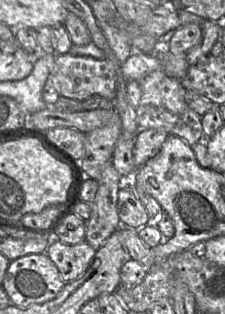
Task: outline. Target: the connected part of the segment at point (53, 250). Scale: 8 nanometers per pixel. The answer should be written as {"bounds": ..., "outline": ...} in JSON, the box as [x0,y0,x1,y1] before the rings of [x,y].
{"bounds":[45,239,96,284],"outline":[[[52,239],[45,254],[55,264],[66,284],[75,281],[87,271],[96,252],[87,241],[70,245]]]}

